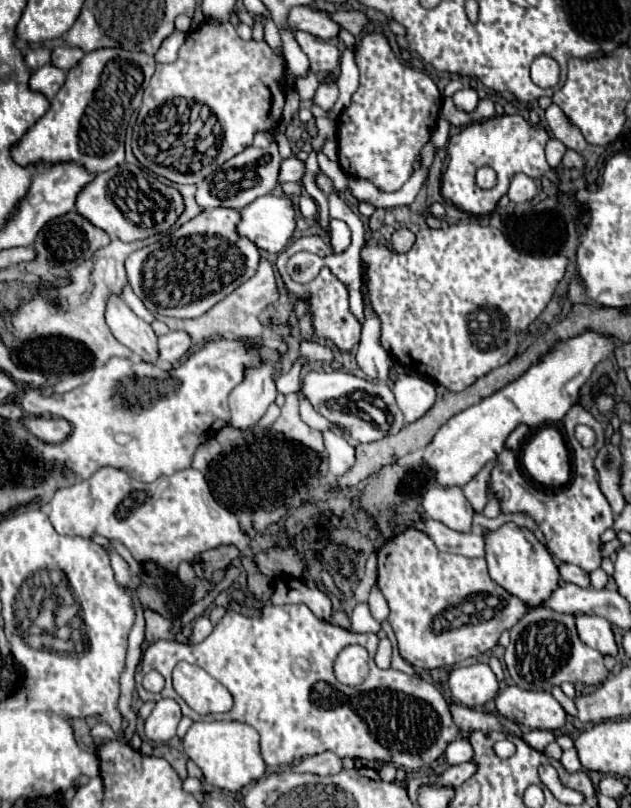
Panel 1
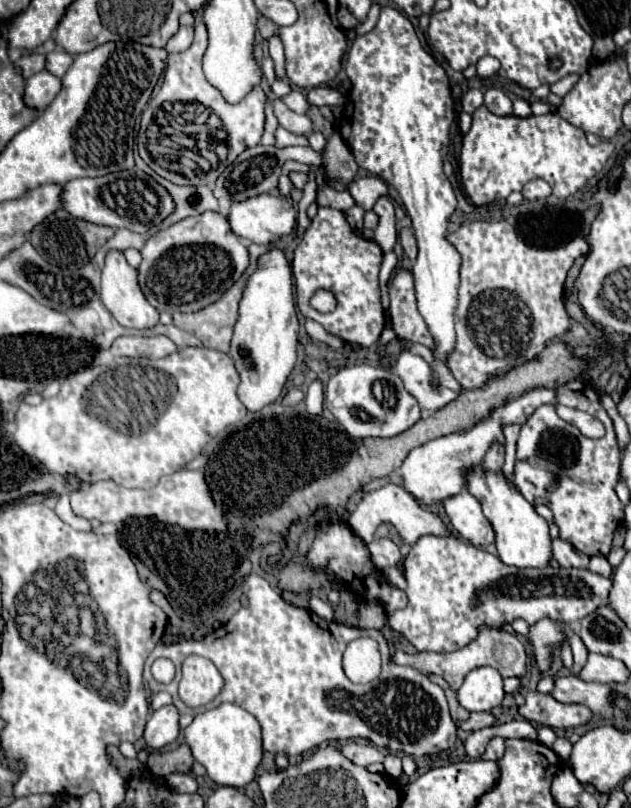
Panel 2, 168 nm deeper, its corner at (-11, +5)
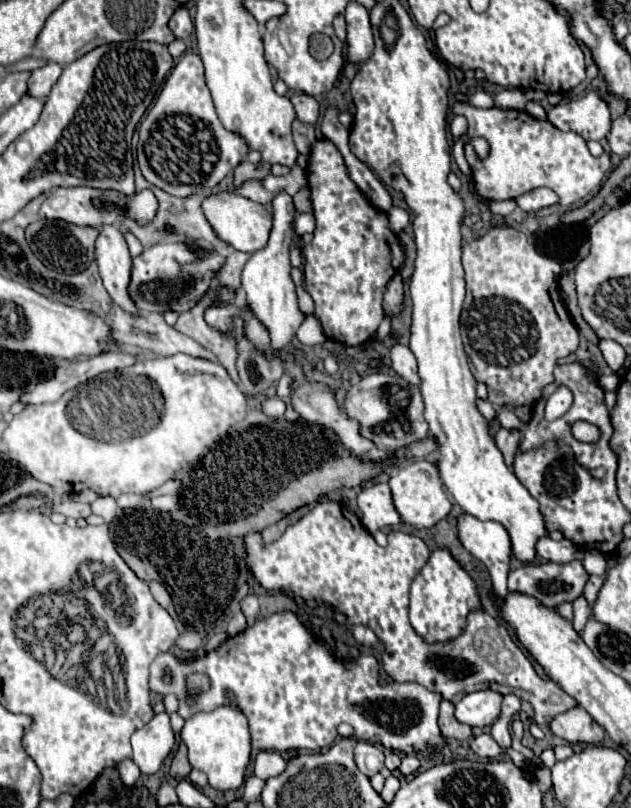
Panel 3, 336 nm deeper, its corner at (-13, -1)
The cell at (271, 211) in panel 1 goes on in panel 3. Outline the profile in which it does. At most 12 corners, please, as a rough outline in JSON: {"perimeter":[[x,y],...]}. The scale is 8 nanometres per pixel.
{"perimeter":[[208,194],[202,212],[240,252],[264,248],[272,214],[240,194]]}

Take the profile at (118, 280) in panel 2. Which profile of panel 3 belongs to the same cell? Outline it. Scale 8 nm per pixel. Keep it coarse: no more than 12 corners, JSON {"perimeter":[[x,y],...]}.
{"perimeter":[[100,226],[96,264],[112,300],[138,314],[128,298],[132,258],[122,232]]}

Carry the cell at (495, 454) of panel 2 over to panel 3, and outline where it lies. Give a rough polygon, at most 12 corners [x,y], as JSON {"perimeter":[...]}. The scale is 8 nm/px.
{"perimeter":[[500,428],[496,446],[504,462],[512,466],[518,450],[520,430]]}

